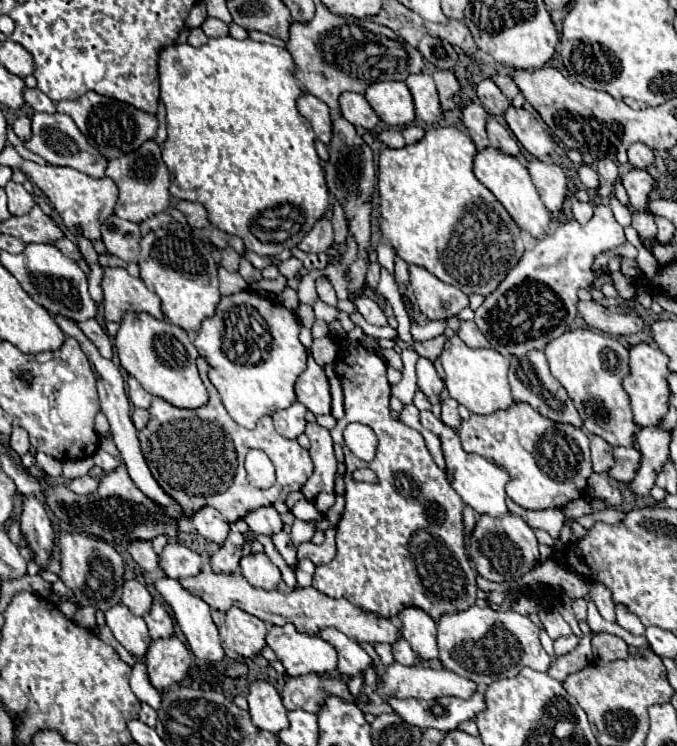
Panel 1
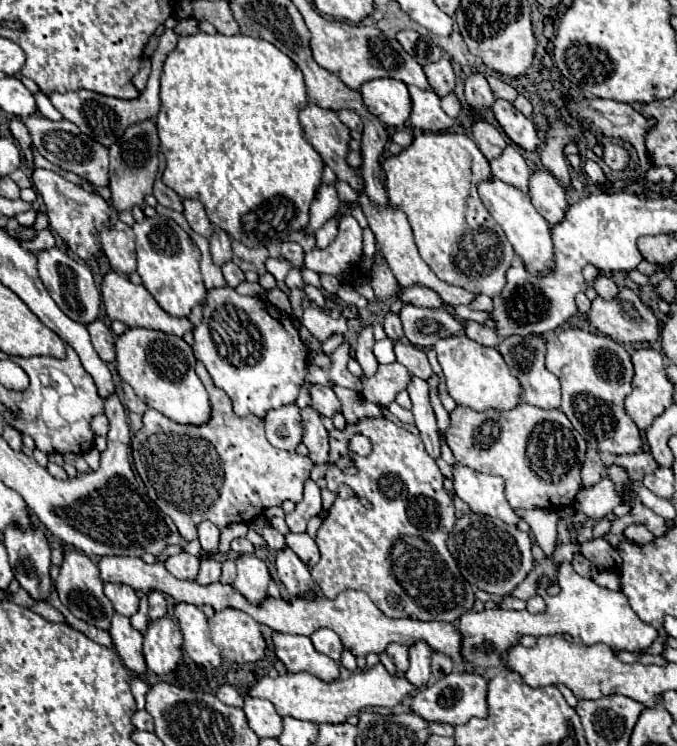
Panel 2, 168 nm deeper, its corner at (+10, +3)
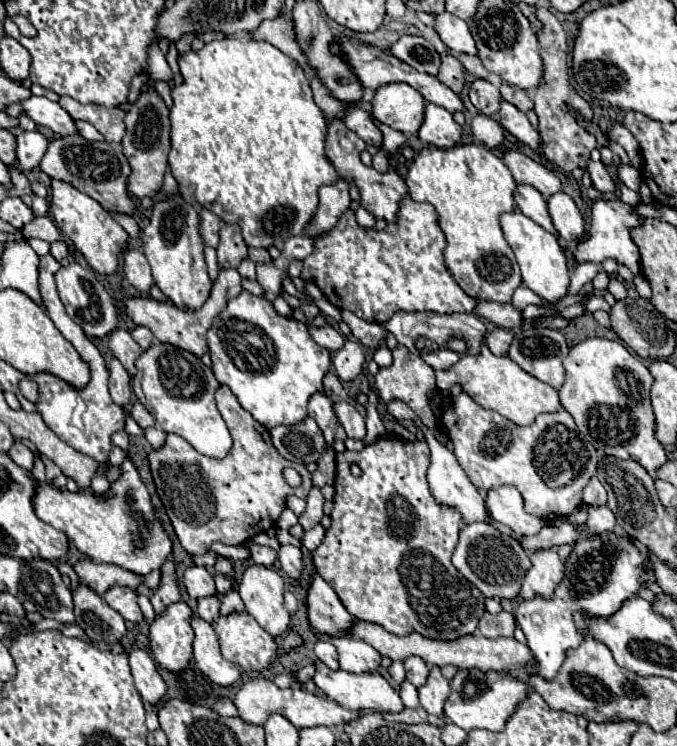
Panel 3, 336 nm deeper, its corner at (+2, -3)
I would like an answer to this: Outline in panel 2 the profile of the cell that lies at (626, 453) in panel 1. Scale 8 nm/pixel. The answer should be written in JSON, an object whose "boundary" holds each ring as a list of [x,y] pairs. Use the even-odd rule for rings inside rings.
{"boundary":[[[640,451],[636,455],[620,455],[620,457],[616,457],[614,463],[624,467],[628,471],[628,475],[632,477],[632,481],[642,481],[644,475],[660,469],[660,465],[654,461],[654,457],[648,451]]]}

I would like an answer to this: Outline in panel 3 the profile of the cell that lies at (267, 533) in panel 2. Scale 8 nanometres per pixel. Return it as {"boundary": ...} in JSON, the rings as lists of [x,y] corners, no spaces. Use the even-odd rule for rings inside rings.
{"boundary":[[[280,549],[278,559],[282,563],[282,571],[286,571],[290,577],[300,577],[302,571],[302,551],[300,549]]]}

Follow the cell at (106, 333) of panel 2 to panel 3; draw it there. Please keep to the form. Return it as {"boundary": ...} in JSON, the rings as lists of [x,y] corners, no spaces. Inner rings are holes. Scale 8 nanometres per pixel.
{"boundary":[[[114,329],[110,335],[108,335],[108,347],[110,347],[110,353],[120,359],[120,363],[124,365],[124,369],[130,373],[130,375],[136,375],[136,367],[134,367],[134,361],[136,357],[144,351],[132,337],[128,331],[124,329]]]}

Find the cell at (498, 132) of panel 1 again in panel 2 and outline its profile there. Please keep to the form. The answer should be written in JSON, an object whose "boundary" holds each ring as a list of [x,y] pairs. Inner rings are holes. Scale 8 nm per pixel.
{"boundary":[[[508,145],[500,157],[490,161],[490,167],[492,167],[492,173],[496,179],[528,193],[528,179],[530,179],[532,169],[526,165],[526,161],[518,153],[518,149]]]}

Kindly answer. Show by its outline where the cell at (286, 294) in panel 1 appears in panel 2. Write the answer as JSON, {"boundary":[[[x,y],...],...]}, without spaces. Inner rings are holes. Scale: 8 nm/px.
{"boundary":[[[270,289],[270,291],[266,291],[266,299],[276,307],[276,309],[280,309],[282,313],[292,313],[292,307],[290,307],[290,301],[288,301],[288,295],[286,293],[282,293],[280,289]]]}

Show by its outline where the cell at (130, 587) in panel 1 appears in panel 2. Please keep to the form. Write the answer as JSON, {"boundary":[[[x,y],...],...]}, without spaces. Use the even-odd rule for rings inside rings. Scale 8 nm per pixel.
{"boundary":[[[104,583],[104,595],[112,601],[116,613],[120,613],[120,615],[132,617],[138,611],[140,599],[136,597],[136,593],[132,591],[132,587],[128,587],[128,585]]]}

